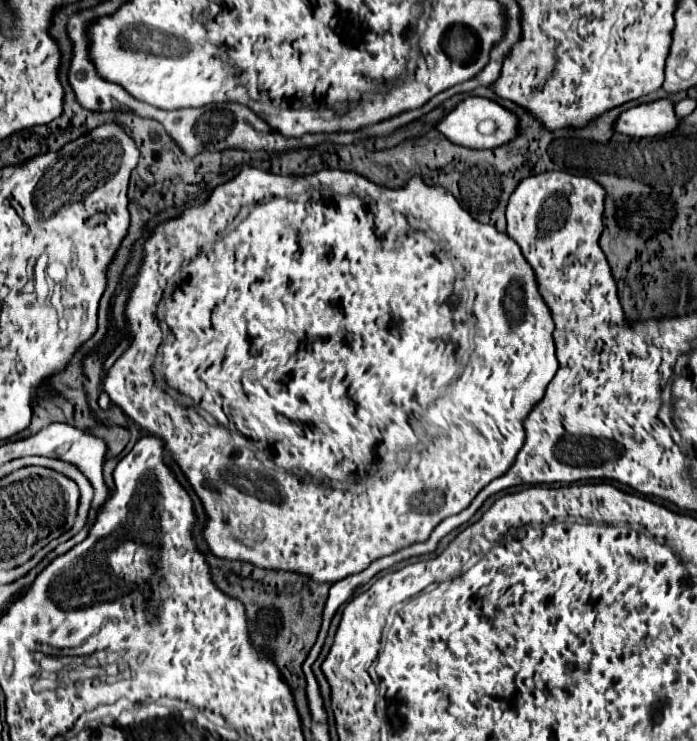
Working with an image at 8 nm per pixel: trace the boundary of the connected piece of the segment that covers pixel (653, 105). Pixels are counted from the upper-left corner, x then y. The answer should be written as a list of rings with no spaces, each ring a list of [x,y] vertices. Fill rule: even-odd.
[[[667,98],[655,100],[649,104],[639,104],[623,112],[615,124],[615,130],[633,136],[647,138],[659,136],[665,132],[673,132],[679,124],[679,116],[675,114],[675,104]]]

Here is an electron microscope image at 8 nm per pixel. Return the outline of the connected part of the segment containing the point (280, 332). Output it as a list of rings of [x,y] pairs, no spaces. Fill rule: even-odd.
[[[243,166],[243,168],[241,168],[241,170],[239,170],[239,174],[237,174],[237,176],[235,176],[235,178],[231,178],[231,180],[229,180],[229,182],[225,182],[225,184],[221,184],[221,186],[217,186],[217,188],[215,188],[215,190],[213,190],[213,192],[211,192],[211,194],[209,194],[209,196],[207,196],[207,200],[205,200],[205,202],[203,202],[203,204],[199,204],[199,206],[193,206],[193,208],[187,208],[187,210],[185,210],[185,212],[183,212],[183,214],[181,214],[181,216],[177,216],[177,218],[171,218],[171,220],[165,220],[165,222],[159,222],[159,224],[157,224],[157,226],[155,226],[155,230],[153,230],[153,232],[151,232],[151,236],[149,236],[149,238],[147,238],[147,240],[145,240],[145,242],[143,242],[143,260],[141,260],[141,266],[139,266],[139,272],[137,272],[137,280],[135,280],[135,284],[133,284],[133,286],[131,286],[131,292],[129,292],[129,300],[127,300],[127,304],[125,304],[125,320],[127,320],[127,326],[125,326],[125,332],[127,332],[127,338],[129,338],[129,340],[131,340],[131,342],[129,342],[129,348],[127,348],[127,350],[125,350],[125,352],[123,352],[123,354],[121,354],[121,356],[119,356],[119,358],[117,358],[117,360],[115,360],[115,364],[113,364],[113,366],[111,366],[111,368],[109,368],[109,372],[107,372],[107,374],[105,374],[105,376],[103,376],[103,380],[101,380],[101,386],[99,386],[99,388],[101,388],[101,392],[105,392],[105,394],[107,394],[107,396],[109,396],[109,400],[111,400],[111,404],[115,404],[115,406],[119,406],[119,408],[121,408],[121,410],[123,410],[123,412],[125,412],[125,414],[127,414],[127,416],[129,416],[129,418],[131,418],[131,420],[135,420],[135,422],[137,422],[137,424],[139,424],[139,426],[141,426],[141,428],[143,428],[143,430],[145,430],[145,432],[149,432],[149,434],[151,434],[151,436],[157,436],[157,438],[161,438],[161,440],[163,440],[163,444],[165,444],[165,448],[167,448],[167,450],[169,450],[169,452],[171,452],[171,456],[173,456],[173,460],[175,460],[175,464],[177,464],[177,466],[179,466],[179,468],[181,468],[181,470],[183,470],[183,474],[185,474],[185,476],[187,476],[187,480],[189,480],[189,484],[191,484],[191,486],[193,486],[193,490],[195,490],[195,494],[197,494],[197,496],[199,496],[199,498],[201,498],[201,502],[203,502],[203,508],[205,508],[205,514],[207,514],[207,520],[205,520],[205,528],[203,528],[203,538],[205,538],[205,542],[207,542],[207,546],[209,546],[209,550],[211,550],[211,552],[213,552],[213,554],[215,554],[215,556],[217,556],[217,558],[223,558],[223,560],[241,560],[241,562],[249,562],[249,564],[253,564],[253,566],[257,566],[257,568],[263,568],[263,570],[281,570],[281,572],[297,572],[297,574],[303,574],[303,576],[307,576],[307,578],[309,578],[309,580],[313,580],[313,582],[319,582],[319,584],[335,584],[335,582],[339,582],[339,580],[343,580],[343,578],[345,578],[345,576],[351,576],[351,574],[357,574],[357,572],[363,572],[363,570],[365,570],[365,568],[369,568],[369,564],[371,564],[371,562],[373,562],[373,560],[377,560],[377,558],[383,558],[383,556],[389,556],[389,554],[393,554],[393,552],[397,552],[397,550],[401,550],[401,548],[407,548],[407,546],[409,546],[409,544],[415,544],[415,542],[425,542],[425,540],[427,540],[427,538],[429,538],[429,534],[431,534],[431,532],[433,532],[433,530],[435,530],[435,526],[437,526],[437,524],[439,524],[439,522],[441,522],[441,520],[445,520],[445,518],[449,518],[449,516],[455,516],[455,514],[459,514],[459,512],[461,512],[461,510],[463,510],[463,508],[465,508],[465,506],[469,506],[469,504],[471,504],[471,500],[473,500],[473,498],[475,498],[475,496],[477,496],[477,494],[479,494],[479,492],[481,492],[481,490],[483,490],[483,488],[485,488],[485,486],[487,486],[487,484],[489,484],[489,482],[491,482],[491,480],[495,480],[495,478],[499,478],[499,476],[503,476],[503,474],[505,474],[505,472],[507,472],[507,470],[509,470],[509,466],[511,466],[511,464],[513,464],[513,462],[515,462],[515,456],[517,456],[517,452],[519,452],[519,450],[521,450],[521,446],[523,446],[523,440],[525,440],[525,428],[523,428],[523,420],[525,420],[525,418],[527,418],[527,414],[529,414],[529,412],[531,412],[531,410],[533,410],[533,406],[535,406],[535,404],[537,404],[537,402],[541,402],[541,398],[543,398],[543,396],[545,396],[545,388],[547,388],[547,384],[549,384],[549,382],[551,382],[551,378],[553,378],[553,376],[555,376],[555,372],[557,372],[557,368],[559,368],[559,364],[557,364],[557,358],[555,358],[555,346],[553,346],[553,318],[551,318],[551,312],[549,312],[549,306],[547,306],[547,304],[545,304],[545,300],[543,300],[543,296],[541,296],[541,292],[539,292],[539,284],[537,284],[537,278],[535,278],[535,272],[533,272],[533,268],[531,268],[531,264],[529,264],[529,262],[527,262],[527,260],[525,260],[525,258],[523,258],[523,254],[521,254],[521,250],[519,250],[519,246],[517,246],[517,242],[513,242],[513,240],[511,240],[511,238],[509,238],[509,236],[507,236],[507,234],[503,234],[503,232],[499,232],[499,230],[497,230],[497,228],[493,228],[493,226],[489,226],[489,224],[481,224],[481,222],[477,222],[477,220],[473,220],[473,216],[471,216],[471,214],[469,214],[469,212],[467,212],[467,210],[463,210],[463,208],[461,208],[461,204],[459,204],[459,202],[457,202],[457,200],[455,200],[455,198],[453,198],[453,196],[451,196],[451,194],[449,194],[449,192],[447,192],[447,190],[445,190],[445,188],[441,188],[441,186],[427,186],[427,184],[423,184],[423,180],[421,180],[421,178],[419,178],[419,176],[411,176],[411,178],[409,178],[409,180],[407,180],[407,184],[405,184],[405,186],[403,186],[403,188],[397,188],[397,190],[391,190],[391,188],[385,188],[385,186],[377,186],[377,184],[373,184],[373,182],[371,182],[371,180],[367,180],[367,178],[365,178],[365,176],[359,176],[359,174],[355,174],[355,172],[343,172],[343,170],[319,170],[319,172],[315,172],[315,174],[309,174],[309,176],[281,176],[281,174],[271,174],[271,172],[265,172],[265,170],[259,170],[259,168],[251,168],[251,166]],[[239,208],[249,208],[249,210],[247,210],[247,214],[245,214],[245,216],[243,216],[243,218],[241,218],[241,220],[239,220],[239,222],[237,222],[237,226],[235,226],[235,228],[233,228],[233,230],[231,230],[231,232],[229,232],[229,234],[225,234],[225,231],[226,231],[226,228],[227,228],[227,224],[231,224],[231,222],[233,222],[233,220],[235,220],[235,214],[237,214],[237,212],[239,212]],[[161,294],[163,294],[163,322],[165,322],[165,324],[167,324],[167,326],[169,326],[169,330],[171,330],[171,336],[169,336],[169,338],[167,338],[167,340],[165,340],[165,342],[163,342],[163,334],[162,334],[162,331],[161,331],[161,326],[160,326],[160,323],[159,323],[159,321],[158,321],[158,320],[155,320],[155,306],[157,306],[157,302],[159,302],[159,300],[161,300]],[[162,342],[163,342],[163,364],[161,364],[161,368],[159,368],[159,370],[157,370],[157,374],[159,374],[159,376],[161,376],[161,378],[163,378],[163,382],[165,382],[165,386],[167,386],[167,388],[171,388],[171,390],[177,390],[177,392],[181,392],[181,394],[183,394],[183,396],[187,396],[187,398],[191,398],[191,400],[193,400],[193,402],[195,402],[195,404],[199,404],[199,406],[201,406],[201,408],[203,408],[203,410],[207,410],[207,412],[209,412],[209,414],[211,414],[211,416],[213,416],[213,418],[215,418],[215,420],[217,420],[217,424],[219,424],[219,426],[217,426],[217,424],[207,424],[207,422],[205,422],[205,418],[201,418],[201,416],[199,416],[199,412],[195,412],[195,408],[187,408],[187,406],[181,406],[181,404],[179,404],[179,402],[177,402],[177,398],[175,398],[175,394],[173,394],[173,396],[171,396],[171,394],[169,394],[169,392],[165,392],[165,390],[161,390],[161,388],[155,388],[155,380],[153,380],[153,372],[151,372],[151,364],[153,364],[153,362],[155,362],[155,356],[156,356],[156,355],[157,355],[157,350],[158,350],[158,347],[159,347],[159,345],[160,345],[160,344],[161,344],[161,343],[162,343]],[[447,386],[449,386],[449,392],[447,392],[447,398],[445,398],[445,400],[449,400],[449,406],[447,406],[447,408],[449,408],[449,416],[445,416],[445,414],[443,414],[443,422],[437,422],[437,424],[435,424],[435,422],[433,422],[433,420],[431,420],[431,416],[433,416],[433,414],[435,414],[435,413],[433,413],[433,410],[434,410],[434,409],[435,409],[435,400],[437,400],[437,398],[439,398],[439,396],[443,396],[443,394],[445,394],[445,390],[447,390]],[[231,432],[239,432],[239,434],[243,434],[243,436],[245,436],[245,438],[249,438],[249,440],[251,440],[251,442],[253,442],[253,446],[255,446],[255,448],[257,448],[257,450],[261,450],[261,452],[265,452],[265,454],[269,454],[269,458],[273,458],[273,462],[275,462],[275,464],[277,464],[277,466],[279,466],[279,470],[275,470],[275,472],[269,472],[269,470],[267,470],[267,468],[265,468],[265,466],[263,466],[263,464],[261,464],[261,462],[259,462],[259,460],[255,460],[255,454],[253,454],[253,450],[249,450],[249,448],[245,448],[245,450],[235,450],[235,448],[233,448],[233,444],[231,444]],[[411,450],[413,450],[413,452],[417,452],[417,450],[421,450],[421,454],[419,454],[419,456],[421,456],[421,462],[419,462],[419,466],[417,466],[417,468],[415,468],[415,470],[395,470],[395,472],[393,472],[393,474],[389,474],[389,476],[387,476],[387,478],[383,478],[383,480],[377,480],[377,482],[373,482],[373,484],[371,484],[371,486],[369,486],[369,490],[367,490],[367,492],[365,492],[365,494],[359,494],[359,496],[355,496],[355,494],[351,494],[351,492],[339,492],[339,490],[333,490],[333,488],[329,488],[329,482],[335,482],[335,480],[345,480],[345,478],[347,478],[347,476],[351,476],[351,474],[353,474],[353,472],[359,472],[359,470],[361,470],[361,468],[365,468],[365,466],[367,466],[367,464],[369,464],[369,462],[373,462],[373,460],[377,460],[377,458],[381,458],[381,460],[385,460],[385,462],[387,462],[387,464],[393,464],[393,462],[395,462],[395,464],[401,464],[401,462],[405,462],[405,460],[407,460],[407,458],[411,458]],[[291,472],[301,472],[301,474],[307,474],[307,476],[311,476],[311,478],[313,478],[313,480],[297,480],[297,478],[295,478],[295,476],[299,476],[299,474],[291,474]]]

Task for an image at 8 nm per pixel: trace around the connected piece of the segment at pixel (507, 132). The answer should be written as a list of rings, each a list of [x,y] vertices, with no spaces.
[[[465,98],[459,102],[447,116],[443,116],[435,128],[453,144],[461,144],[467,148],[497,148],[513,136],[517,136],[517,116],[509,110],[501,108],[497,102],[487,98]]]

